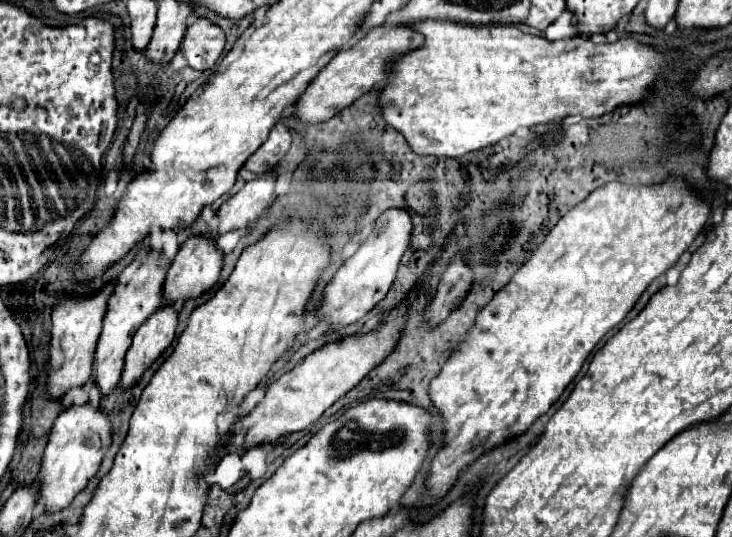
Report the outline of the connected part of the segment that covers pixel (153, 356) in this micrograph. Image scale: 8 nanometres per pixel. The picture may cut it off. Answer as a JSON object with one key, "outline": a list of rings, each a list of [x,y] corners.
{"outline":[[[164,306],[144,322],[126,354],[126,366],[120,380],[120,390],[130,390],[142,374],[160,358],[160,354],[172,344],[178,324],[178,312],[174,306]]]}

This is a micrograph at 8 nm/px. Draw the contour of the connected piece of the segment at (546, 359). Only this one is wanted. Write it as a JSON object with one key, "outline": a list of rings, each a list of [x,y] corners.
{"outline":[[[666,178],[666,182],[654,186],[608,182],[558,220],[512,280],[480,310],[464,340],[430,382],[428,396],[444,418],[444,446],[430,462],[422,508],[432,508],[444,500],[468,464],[484,452],[526,434],[526,430],[550,410],[604,334],[620,324],[648,284],[672,268],[690,248],[706,224],[708,212],[710,204],[696,198],[686,182]]]}

